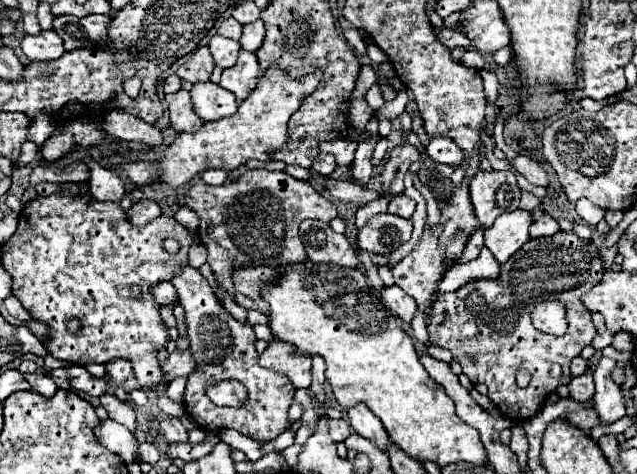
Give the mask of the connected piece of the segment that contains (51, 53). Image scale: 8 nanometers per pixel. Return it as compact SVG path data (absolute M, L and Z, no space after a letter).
M53 29L41 31L39 35L25 35L21 49L29 57L29 61L51 61L65 53L63 41Z

